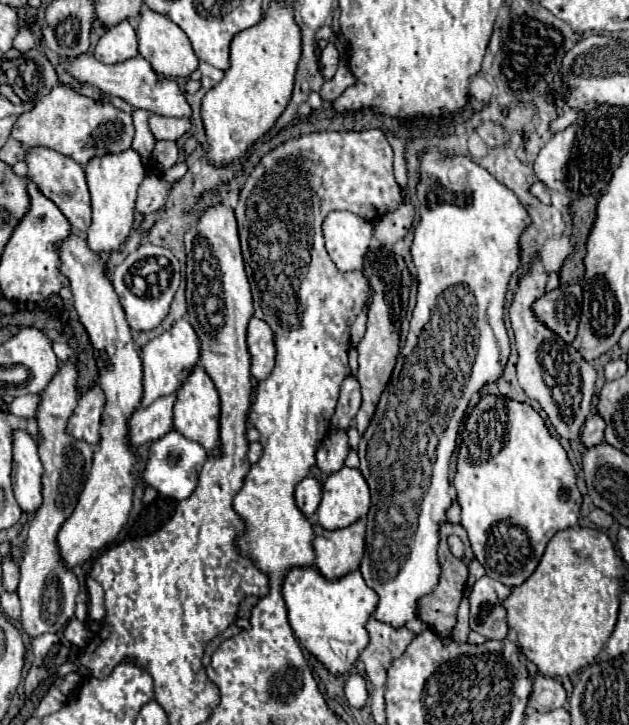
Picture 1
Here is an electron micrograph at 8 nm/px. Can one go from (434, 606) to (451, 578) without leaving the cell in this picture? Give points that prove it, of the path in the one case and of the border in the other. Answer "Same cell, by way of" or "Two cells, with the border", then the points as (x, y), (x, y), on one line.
Same cell, by way of (448, 595)

